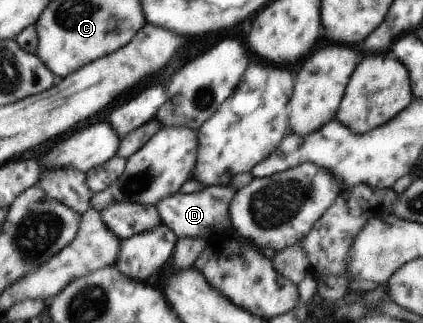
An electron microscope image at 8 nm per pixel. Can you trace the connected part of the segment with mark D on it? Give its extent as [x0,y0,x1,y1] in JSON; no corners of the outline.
[157,185,235,239]

